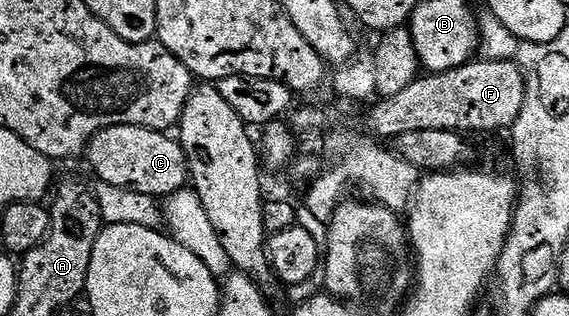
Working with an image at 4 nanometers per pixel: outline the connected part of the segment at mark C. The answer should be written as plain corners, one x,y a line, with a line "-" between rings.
111,126
94,135
87,144
86,159
102,183
133,189
158,199
166,199
188,186
188,157
176,138
166,132
141,126

